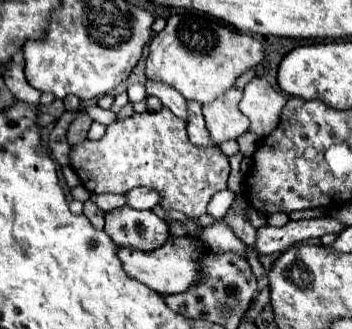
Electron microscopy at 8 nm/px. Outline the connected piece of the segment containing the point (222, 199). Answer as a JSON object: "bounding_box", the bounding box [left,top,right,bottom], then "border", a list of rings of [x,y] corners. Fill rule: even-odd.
{"bounding_box":[208,188,236,218],"border":[[[230,188],[214,194],[214,198],[212,198],[210,204],[208,204],[208,214],[216,216],[216,218],[222,218],[222,214],[226,214],[226,210],[228,210],[230,204],[234,202],[234,198],[236,198],[236,194],[234,194]]]}

